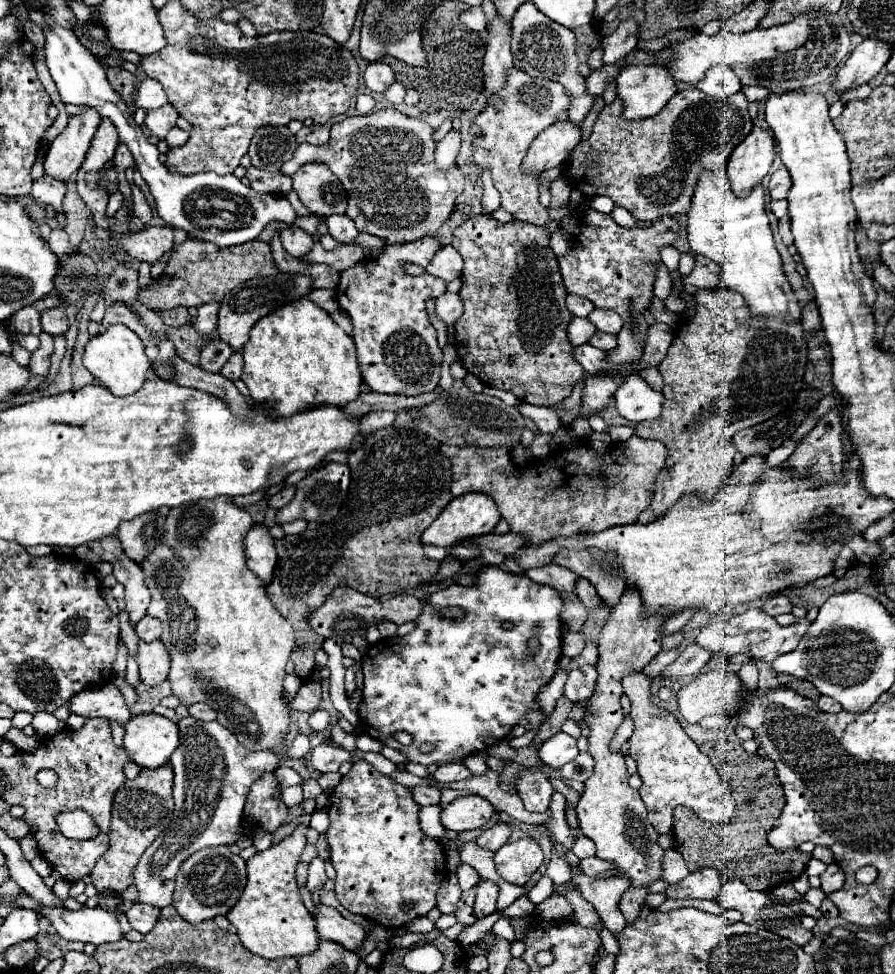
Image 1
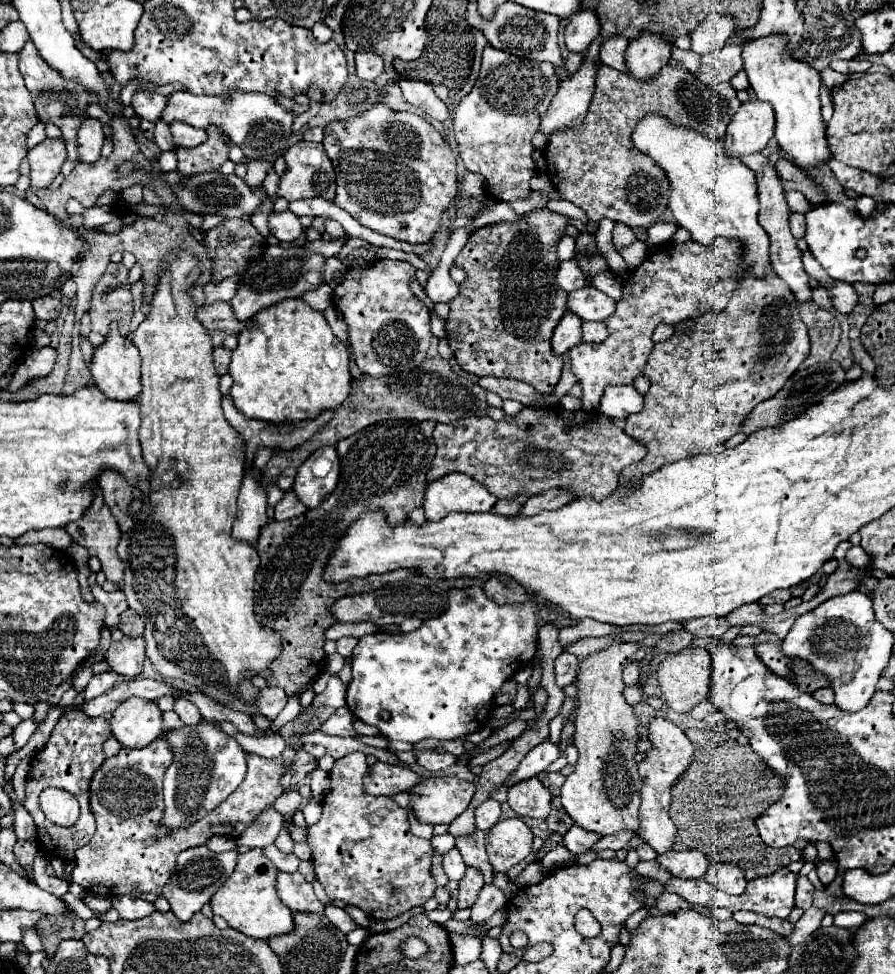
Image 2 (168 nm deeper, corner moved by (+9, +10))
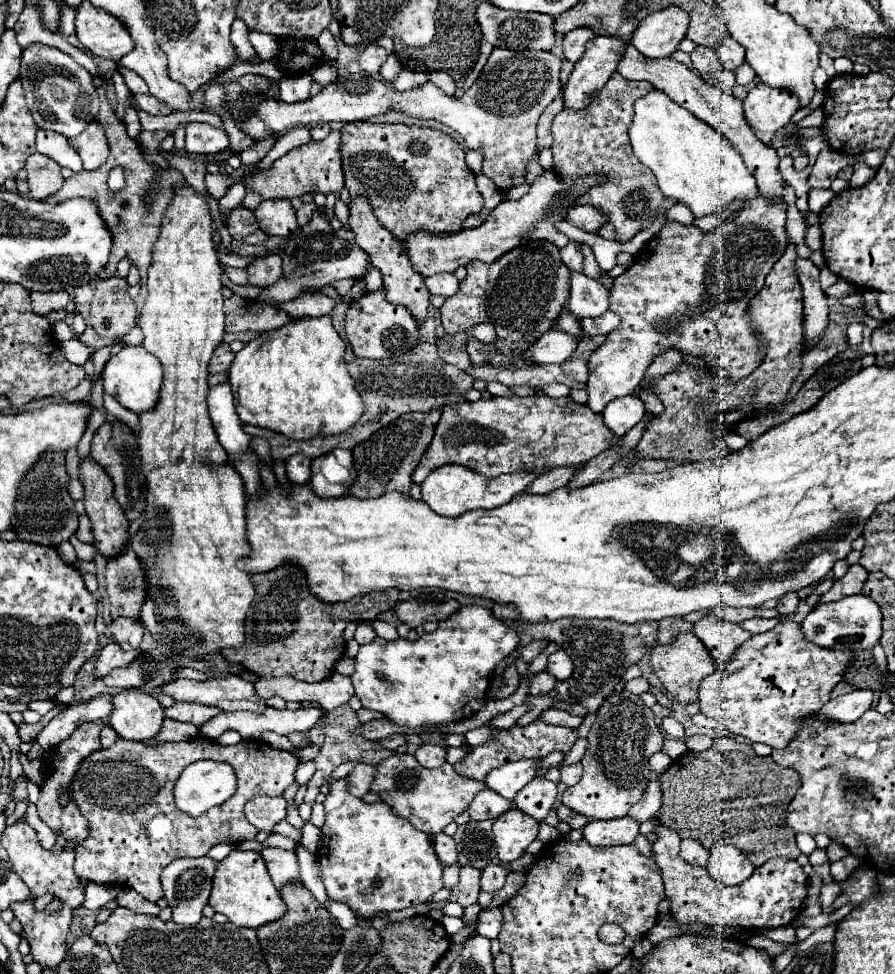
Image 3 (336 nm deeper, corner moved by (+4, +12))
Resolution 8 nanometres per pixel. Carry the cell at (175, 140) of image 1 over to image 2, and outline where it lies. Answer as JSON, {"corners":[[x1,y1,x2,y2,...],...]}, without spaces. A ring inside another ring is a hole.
{"corners":[[172,121,170,123,170,133,174,137,176,147,196,147,206,139,204,129,196,129,196,127,186,125,182,121]]}

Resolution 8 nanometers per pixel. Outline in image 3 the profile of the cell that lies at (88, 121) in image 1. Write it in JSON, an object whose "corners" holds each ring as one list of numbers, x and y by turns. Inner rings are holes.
{"corners":[[39,153,27,159,25,169,27,169,27,183,29,183,31,199,35,197,37,201,45,201,49,195,57,193,63,185,61,167]]}

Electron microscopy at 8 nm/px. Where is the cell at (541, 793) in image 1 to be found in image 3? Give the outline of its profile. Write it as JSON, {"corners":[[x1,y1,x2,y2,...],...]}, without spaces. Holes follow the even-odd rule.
{"corners":[[535,777,517,793,513,805,523,813,531,815,533,819,543,821,553,809,555,797,557,797,557,785,553,781,547,781,545,777]]}

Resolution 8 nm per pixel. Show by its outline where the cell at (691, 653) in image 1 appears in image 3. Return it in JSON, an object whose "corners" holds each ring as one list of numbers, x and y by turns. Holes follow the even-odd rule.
{"corners":[[714,607,710,611,711,614,717,613,719,617,727,619,727,621,735,621,735,623,741,623,747,619,753,617,777,617,777,609,757,609,757,607,742,607,742,608,724,608]]}

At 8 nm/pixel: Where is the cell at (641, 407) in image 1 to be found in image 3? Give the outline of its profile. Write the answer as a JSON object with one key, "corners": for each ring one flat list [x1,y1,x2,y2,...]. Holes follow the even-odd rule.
{"corners":[[625,395,625,397,611,401,605,407,603,421,611,429,613,435,623,437,633,425,637,425,643,419,643,415,645,415,643,401,633,395]]}

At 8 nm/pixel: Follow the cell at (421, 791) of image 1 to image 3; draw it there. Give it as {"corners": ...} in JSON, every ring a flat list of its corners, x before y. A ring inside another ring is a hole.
{"corners":[[357,763,353,767,353,771,347,775,349,793,357,795,357,797,363,797,371,787,371,777,373,777,373,767,365,765,365,763]]}

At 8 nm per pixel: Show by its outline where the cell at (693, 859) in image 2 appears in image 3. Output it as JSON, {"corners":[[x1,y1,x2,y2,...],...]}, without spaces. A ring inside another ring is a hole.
{"corners":[[683,839,681,841,681,851,679,855,691,863,691,865,701,865,701,867,707,867,707,861,709,861,709,851,695,839]]}

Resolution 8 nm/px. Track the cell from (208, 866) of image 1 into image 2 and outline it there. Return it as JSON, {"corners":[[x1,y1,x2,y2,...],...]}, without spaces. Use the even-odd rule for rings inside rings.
{"corners":[[206,845,200,847,190,847,182,851,176,859,176,869,170,877,170,881,164,885,162,895,168,899,170,909,180,921,190,921,194,913,198,913,210,899,212,895,226,883,230,873,236,867,236,851,226,851,226,853,214,853]]}

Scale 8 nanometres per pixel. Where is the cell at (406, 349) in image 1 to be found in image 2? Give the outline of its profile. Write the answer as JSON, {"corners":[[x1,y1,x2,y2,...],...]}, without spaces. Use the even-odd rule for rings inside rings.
{"corners":[[378,259,368,267,350,267,342,277,338,287,334,289,334,307,342,313,344,321,350,327,350,351,358,369,370,377,384,377,394,373,410,373,422,365,426,359,426,351,430,347,430,315,426,305,412,293,410,283,416,279,416,267,406,261]]}

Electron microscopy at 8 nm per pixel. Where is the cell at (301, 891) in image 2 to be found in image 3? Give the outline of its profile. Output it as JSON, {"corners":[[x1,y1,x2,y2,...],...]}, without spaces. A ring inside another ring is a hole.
{"corners":[[265,847,259,853,277,889,281,889,285,883,299,881,299,863,293,851,285,851,279,847]]}

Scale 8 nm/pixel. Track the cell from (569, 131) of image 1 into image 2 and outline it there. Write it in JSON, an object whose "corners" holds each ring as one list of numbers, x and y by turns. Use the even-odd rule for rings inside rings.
{"corners":[[584,59,582,67,574,75,570,75,570,79,562,81,556,97,552,99,548,111,540,121,542,135,550,137,556,131,576,127,584,121,594,95,594,75,596,63]]}

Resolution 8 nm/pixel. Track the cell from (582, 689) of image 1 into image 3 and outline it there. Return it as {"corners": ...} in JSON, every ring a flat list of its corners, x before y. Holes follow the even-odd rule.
{"corners":[[563,649,555,651,553,655,549,655,549,659,547,659,547,673,551,673,559,681,565,681,565,679,571,677,573,663,571,663,569,655]]}

